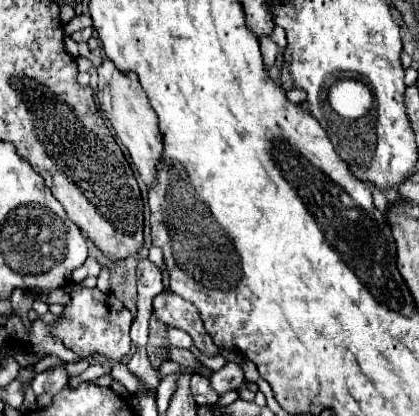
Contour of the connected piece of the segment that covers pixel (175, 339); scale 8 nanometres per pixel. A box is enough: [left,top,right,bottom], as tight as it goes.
[168,328,194,348]

